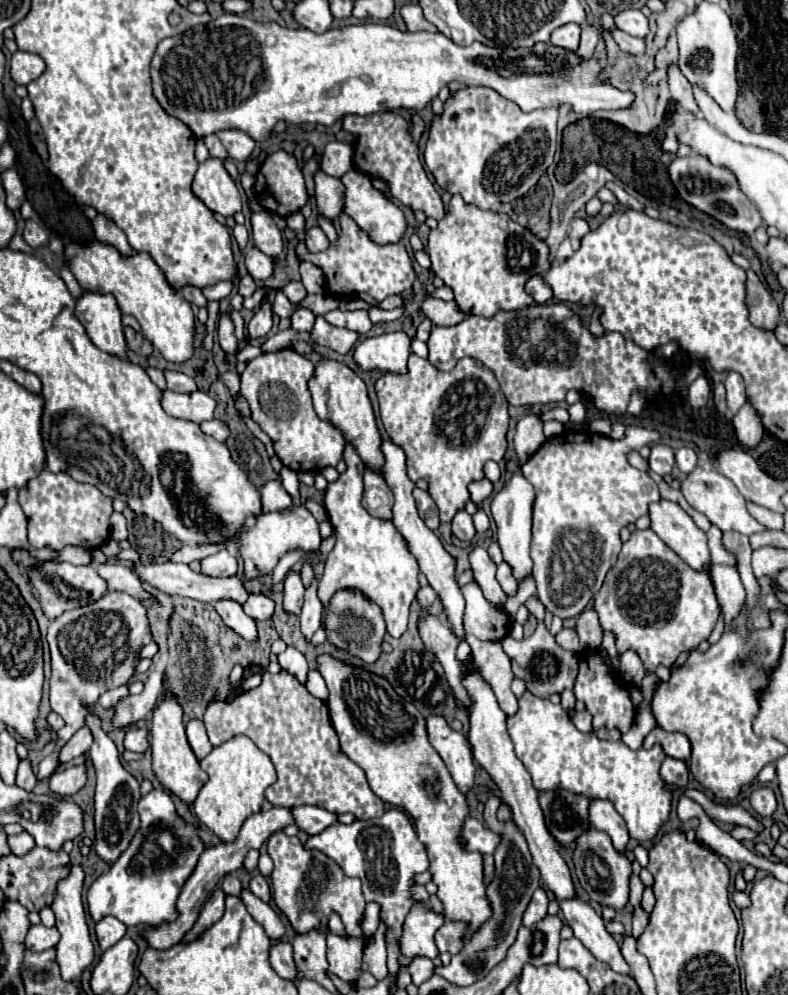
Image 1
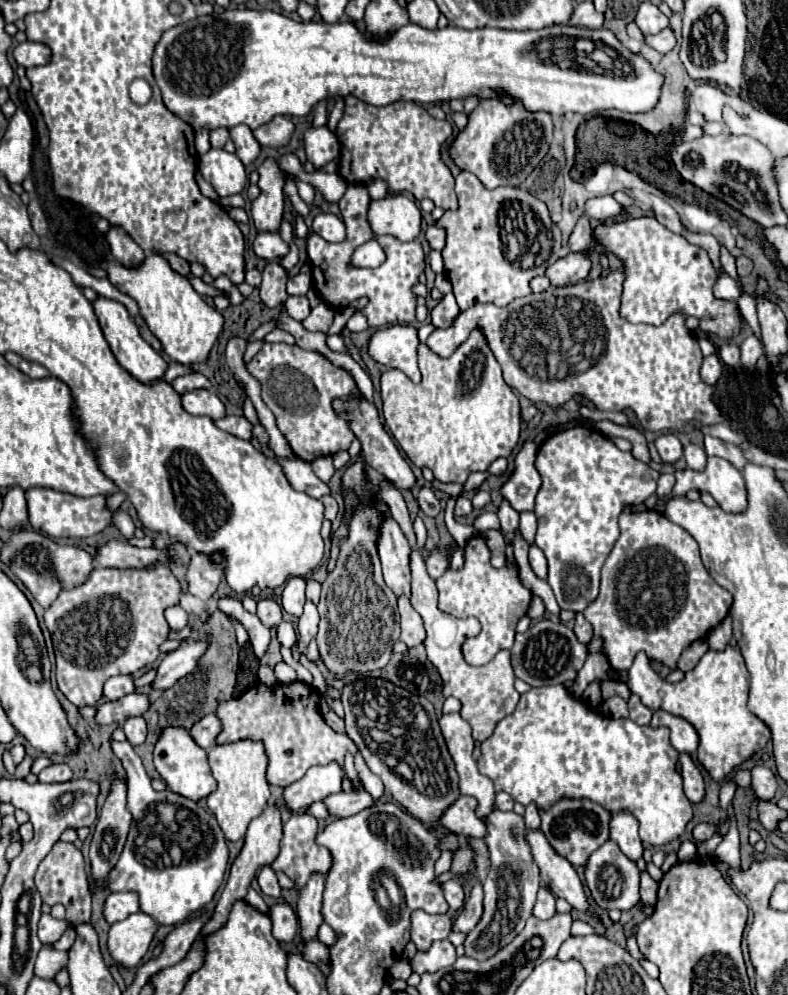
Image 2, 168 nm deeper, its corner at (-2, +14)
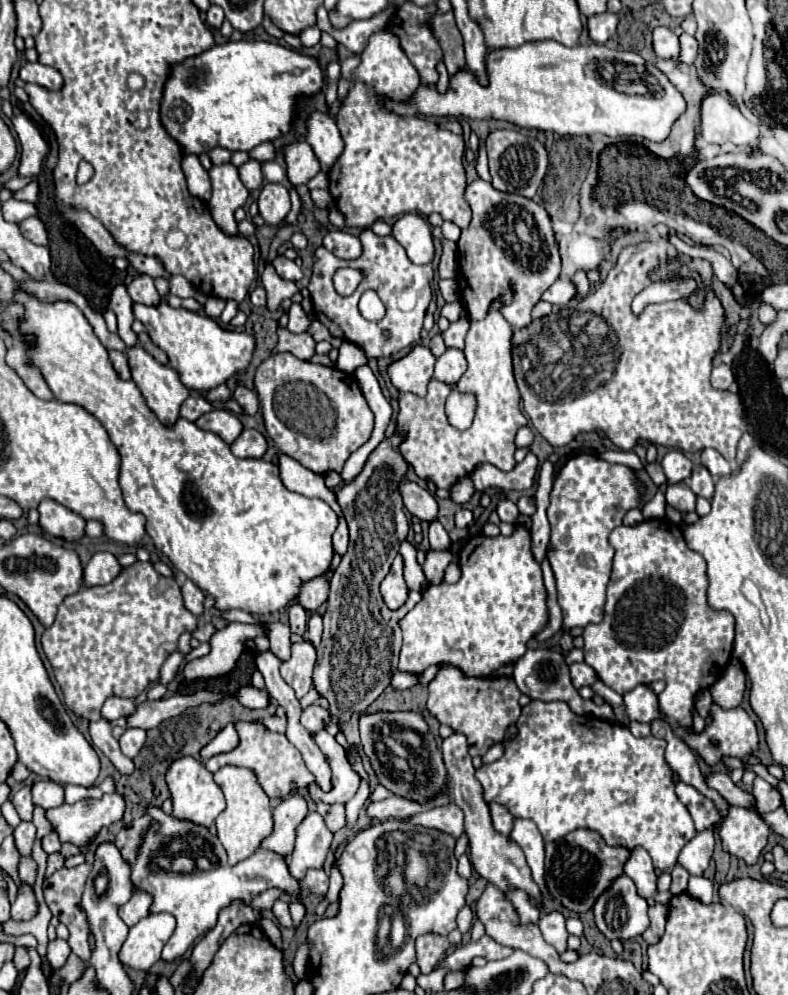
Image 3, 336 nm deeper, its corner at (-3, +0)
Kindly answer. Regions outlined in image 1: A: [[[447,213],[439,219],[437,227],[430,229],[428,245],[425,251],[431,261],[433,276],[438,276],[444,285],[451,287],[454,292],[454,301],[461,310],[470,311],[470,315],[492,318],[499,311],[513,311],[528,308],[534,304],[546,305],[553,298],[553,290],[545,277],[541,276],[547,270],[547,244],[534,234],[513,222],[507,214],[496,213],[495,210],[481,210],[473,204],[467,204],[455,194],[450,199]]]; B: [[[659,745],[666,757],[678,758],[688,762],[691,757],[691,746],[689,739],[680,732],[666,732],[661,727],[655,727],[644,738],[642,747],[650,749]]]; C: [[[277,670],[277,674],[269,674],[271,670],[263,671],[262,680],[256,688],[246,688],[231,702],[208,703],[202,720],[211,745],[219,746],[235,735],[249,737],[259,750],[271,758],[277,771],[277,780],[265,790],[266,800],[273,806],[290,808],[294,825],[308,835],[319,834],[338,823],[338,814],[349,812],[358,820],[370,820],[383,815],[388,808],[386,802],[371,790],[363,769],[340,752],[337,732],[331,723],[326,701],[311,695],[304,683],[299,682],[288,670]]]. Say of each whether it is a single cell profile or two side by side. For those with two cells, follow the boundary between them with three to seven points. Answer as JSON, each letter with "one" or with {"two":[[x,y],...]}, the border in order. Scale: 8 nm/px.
{"A":{"two":[[541,273],[533,273],[526,280],[523,287],[535,303]]},"B":"one","C":{"two":[[290,808],[302,804],[318,805],[328,811],[332,811],[336,815]]}}

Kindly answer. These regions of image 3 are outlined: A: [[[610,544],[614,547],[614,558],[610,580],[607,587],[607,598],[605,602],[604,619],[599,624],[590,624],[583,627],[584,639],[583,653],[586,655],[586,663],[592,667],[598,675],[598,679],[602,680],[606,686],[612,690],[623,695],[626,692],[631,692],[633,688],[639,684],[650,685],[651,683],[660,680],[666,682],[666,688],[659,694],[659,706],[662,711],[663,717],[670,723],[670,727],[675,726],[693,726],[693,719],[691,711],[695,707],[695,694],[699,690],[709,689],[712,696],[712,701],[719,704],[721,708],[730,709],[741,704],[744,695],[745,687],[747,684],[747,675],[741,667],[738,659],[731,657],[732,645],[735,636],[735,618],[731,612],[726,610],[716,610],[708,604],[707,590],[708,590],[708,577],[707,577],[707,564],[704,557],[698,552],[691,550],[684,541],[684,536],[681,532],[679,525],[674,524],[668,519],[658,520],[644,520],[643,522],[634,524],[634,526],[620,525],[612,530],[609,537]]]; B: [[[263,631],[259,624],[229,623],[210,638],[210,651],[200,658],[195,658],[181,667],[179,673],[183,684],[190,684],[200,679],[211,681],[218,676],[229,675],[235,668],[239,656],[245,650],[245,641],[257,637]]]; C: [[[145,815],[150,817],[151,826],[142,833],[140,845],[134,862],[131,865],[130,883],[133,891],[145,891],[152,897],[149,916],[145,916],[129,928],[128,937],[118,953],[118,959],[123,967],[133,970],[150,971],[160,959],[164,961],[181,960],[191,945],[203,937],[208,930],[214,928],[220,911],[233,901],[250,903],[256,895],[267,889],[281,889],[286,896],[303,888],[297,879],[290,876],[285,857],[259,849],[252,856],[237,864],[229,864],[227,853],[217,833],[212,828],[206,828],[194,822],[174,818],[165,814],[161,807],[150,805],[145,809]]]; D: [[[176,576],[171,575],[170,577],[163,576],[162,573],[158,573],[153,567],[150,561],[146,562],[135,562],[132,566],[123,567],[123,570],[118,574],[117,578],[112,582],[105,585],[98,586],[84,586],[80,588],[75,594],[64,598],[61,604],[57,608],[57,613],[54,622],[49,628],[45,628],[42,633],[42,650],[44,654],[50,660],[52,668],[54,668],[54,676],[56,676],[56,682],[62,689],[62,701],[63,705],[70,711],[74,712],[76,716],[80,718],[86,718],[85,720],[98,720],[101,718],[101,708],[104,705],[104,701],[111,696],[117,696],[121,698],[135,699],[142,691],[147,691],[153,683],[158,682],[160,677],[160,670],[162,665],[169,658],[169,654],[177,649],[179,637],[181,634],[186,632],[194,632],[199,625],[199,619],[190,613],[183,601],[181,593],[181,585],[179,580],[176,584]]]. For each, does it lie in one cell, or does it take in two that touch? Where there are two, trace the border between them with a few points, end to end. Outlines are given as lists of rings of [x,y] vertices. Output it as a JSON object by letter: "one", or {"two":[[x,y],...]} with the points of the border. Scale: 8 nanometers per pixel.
{"A":{"two":[[731,657],[721,673],[709,689]]},"B":"one","C":{"two":[[150,914],[165,912],[175,921],[173,932],[161,949],[161,958]]},"D":"one"}

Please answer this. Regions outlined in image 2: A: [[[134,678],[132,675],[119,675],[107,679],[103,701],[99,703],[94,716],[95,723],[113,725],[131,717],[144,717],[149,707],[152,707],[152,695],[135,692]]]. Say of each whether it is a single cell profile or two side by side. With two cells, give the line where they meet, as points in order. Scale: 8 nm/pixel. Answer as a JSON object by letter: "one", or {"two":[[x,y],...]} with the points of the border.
{"A":{"two":[[134,692],[126,693],[118,699],[103,700]]}}

